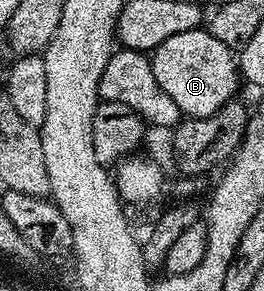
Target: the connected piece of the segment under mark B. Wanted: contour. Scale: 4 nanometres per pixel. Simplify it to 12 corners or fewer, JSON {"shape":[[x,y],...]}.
{"shape":[[207,28],[150,51],[180,115],[213,116],[236,97],[232,47]]}

